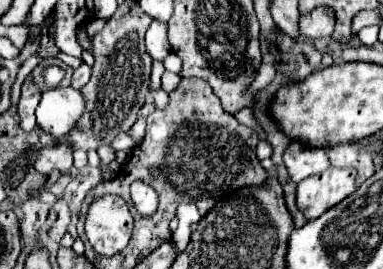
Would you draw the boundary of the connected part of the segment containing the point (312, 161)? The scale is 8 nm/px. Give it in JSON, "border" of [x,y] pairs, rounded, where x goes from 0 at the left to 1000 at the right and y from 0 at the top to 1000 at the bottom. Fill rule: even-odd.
{"border":[[[760,528],[755,558],[739,572],[739,595],[765,677],[786,677],[802,654],[838,647],[864,617],[854,587],[854,558],[843,543],[812,550],[812,543],[791,543],[786,528]]]}

